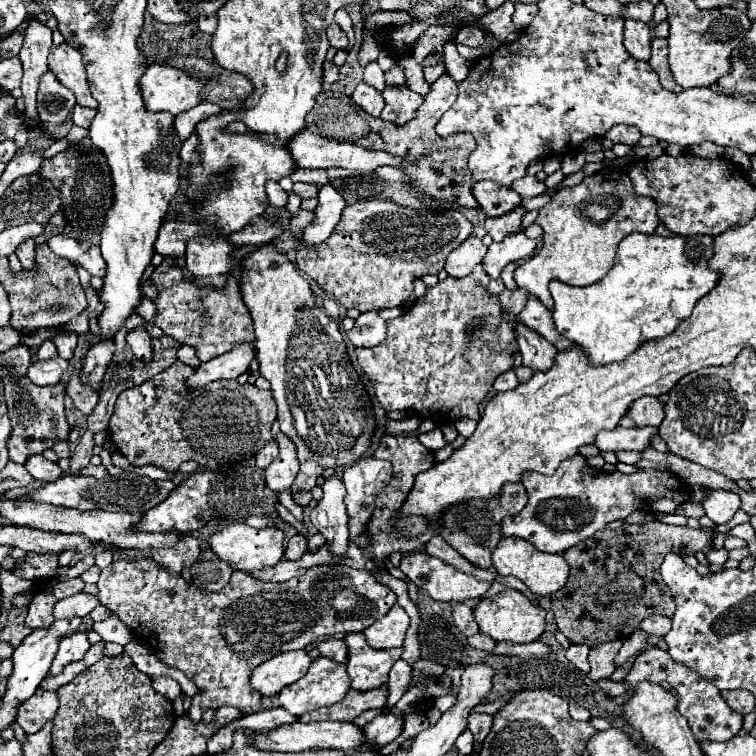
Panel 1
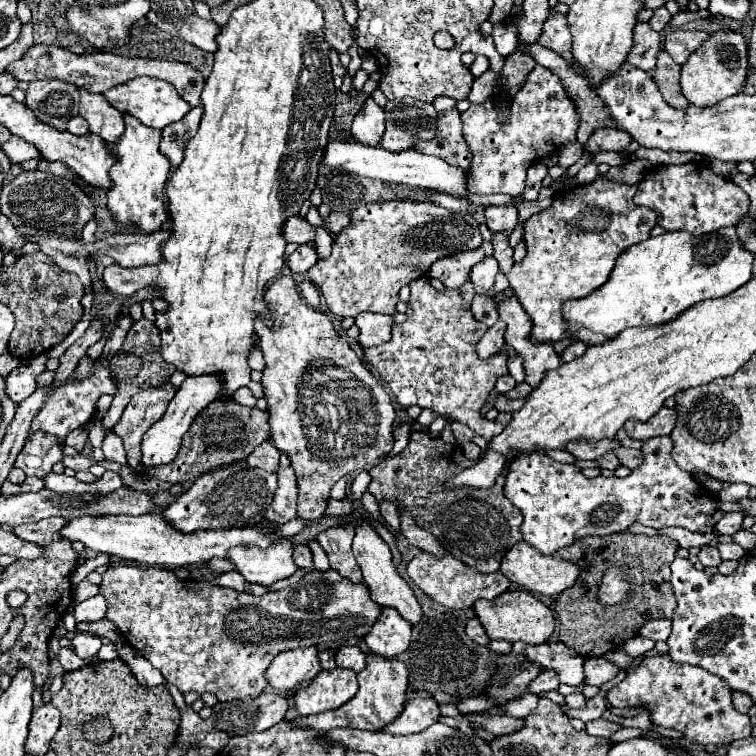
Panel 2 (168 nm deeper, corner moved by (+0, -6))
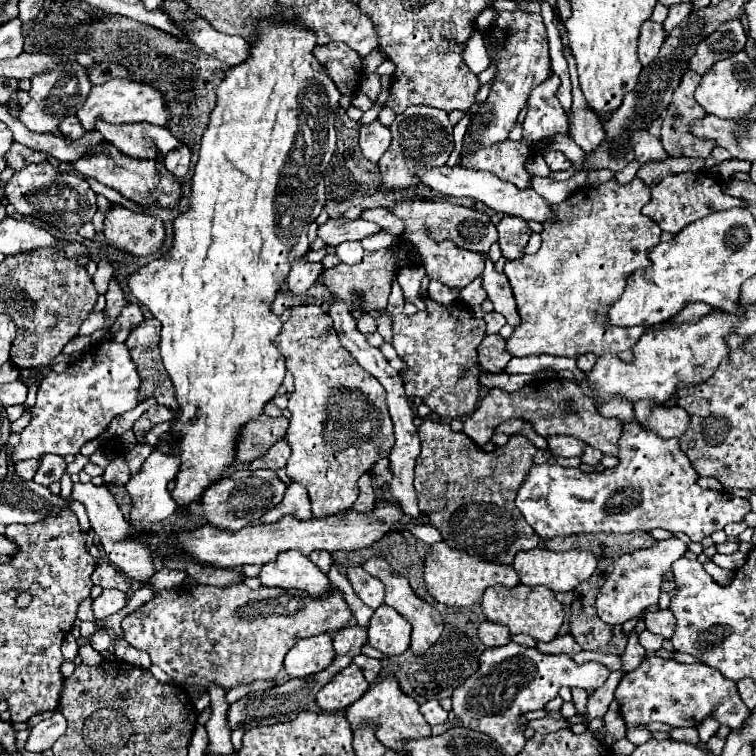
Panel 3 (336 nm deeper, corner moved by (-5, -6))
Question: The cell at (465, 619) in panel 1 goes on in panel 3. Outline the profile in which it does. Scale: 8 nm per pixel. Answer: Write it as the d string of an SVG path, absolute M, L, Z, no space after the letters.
M484 621L480 625L478 637L486 647L500 647L500 645L508 645L512 641L510 631L504 625L498 625L492 621Z

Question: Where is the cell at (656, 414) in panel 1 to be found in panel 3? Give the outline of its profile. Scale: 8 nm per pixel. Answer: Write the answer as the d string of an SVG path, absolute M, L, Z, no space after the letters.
M634 403L634 417L660 437L680 437L688 427L688 413L682 407L650 407L650 403Z

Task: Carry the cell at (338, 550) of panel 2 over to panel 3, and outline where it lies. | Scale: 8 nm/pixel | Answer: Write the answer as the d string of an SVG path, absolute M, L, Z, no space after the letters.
M348 567L348 579L356 591L356 595L368 605L368 607L380 607L384 605L384 587L378 579L374 579L370 573L366 573L362 567Z

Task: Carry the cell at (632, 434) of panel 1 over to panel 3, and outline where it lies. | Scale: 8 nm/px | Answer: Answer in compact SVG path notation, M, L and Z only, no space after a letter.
M550 435L548 437L548 451L556 457L580 457L586 443L576 437L568 435Z

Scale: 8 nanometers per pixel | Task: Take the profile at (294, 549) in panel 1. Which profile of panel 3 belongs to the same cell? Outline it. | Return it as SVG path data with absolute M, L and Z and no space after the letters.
M314 551L314 553L310 555L310 559L312 559L324 573L328 573L330 567L332 567L332 557L330 557L330 553L326 553L326 551Z

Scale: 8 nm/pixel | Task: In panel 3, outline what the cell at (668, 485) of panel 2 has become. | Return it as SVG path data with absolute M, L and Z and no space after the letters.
M638 421L622 423L622 439L618 449L618 465L606 469L604 473L584 473L580 469L566 469L562 465L532 465L522 487L518 489L516 507L528 525L542 537L552 539L558 535L576 535L576 533L632 533L632 531L652 531L666 529L670 533L686 533L692 541L702 541L718 529L724 529L728 523L742 521L746 513L752 511L746 497L730 495L728 491L702 489L696 483L698 473L692 469L690 459L680 449L678 439L662 439L642 427Z

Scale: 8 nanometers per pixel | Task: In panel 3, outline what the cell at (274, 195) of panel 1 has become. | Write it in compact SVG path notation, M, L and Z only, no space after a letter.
M346 241L346 243L340 243L338 245L336 255L342 259L342 263L354 265L354 263L360 263L362 261L364 249L362 249L362 245L358 241Z

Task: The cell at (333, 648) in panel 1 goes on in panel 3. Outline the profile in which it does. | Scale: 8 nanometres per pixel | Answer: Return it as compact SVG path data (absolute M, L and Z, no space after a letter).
M358 655L354 659L354 663L364 671L364 677L366 677L368 683L374 683L376 677L380 675L380 671L382 671L382 663L378 659L370 659L366 655Z

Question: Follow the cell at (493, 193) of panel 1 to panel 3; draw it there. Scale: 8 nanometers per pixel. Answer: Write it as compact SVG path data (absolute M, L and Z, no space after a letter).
M504 217L498 223L498 245L502 249L502 257L512 261L524 255L524 247L528 245L528 239L532 235L530 225L524 219L518 217Z

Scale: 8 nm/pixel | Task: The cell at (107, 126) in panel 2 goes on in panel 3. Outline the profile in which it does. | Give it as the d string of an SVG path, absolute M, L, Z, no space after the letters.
M104 121L96 123L96 131L104 135L108 143L118 147L118 151L136 159L154 159L154 147L162 159L178 147L178 139L166 129L152 123L126 123L110 125Z

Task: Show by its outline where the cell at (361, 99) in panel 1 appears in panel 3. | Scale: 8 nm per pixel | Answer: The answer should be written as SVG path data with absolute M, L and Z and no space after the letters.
M380 121L360 127L360 149L362 149L362 155L372 163L378 163L386 147L390 147L390 141L392 141L390 129L384 127Z

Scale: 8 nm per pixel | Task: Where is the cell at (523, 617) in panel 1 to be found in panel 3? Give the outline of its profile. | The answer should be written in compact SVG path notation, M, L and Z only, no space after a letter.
M520 583L512 589L502 587L502 585L490 587L482 599L482 611L484 611L488 621L506 625L512 635L526 633L526 635L534 637L536 641L552 641L564 623L562 603L556 601L554 591L550 591L548 587L542 587L542 585L540 587L528 587L528 585Z

